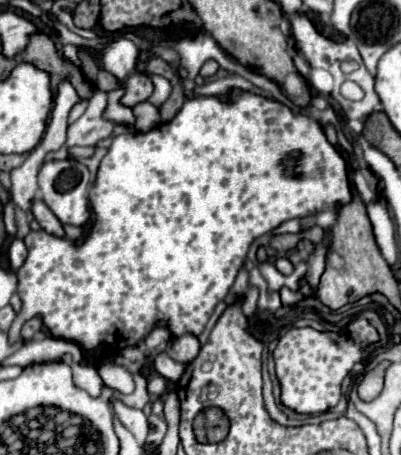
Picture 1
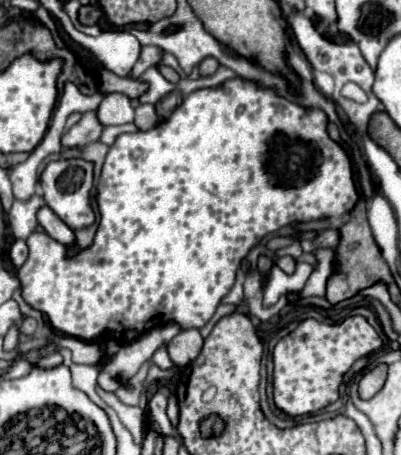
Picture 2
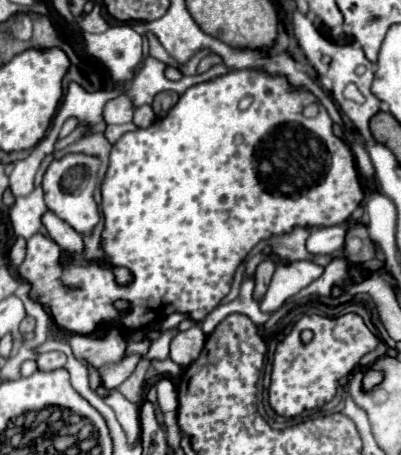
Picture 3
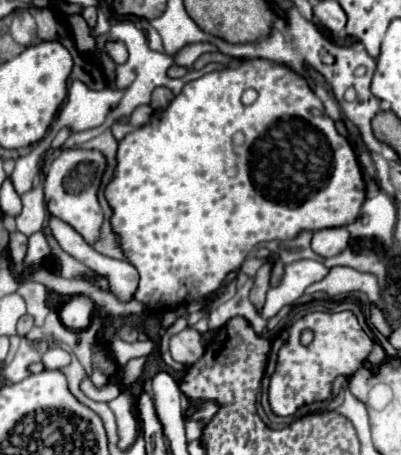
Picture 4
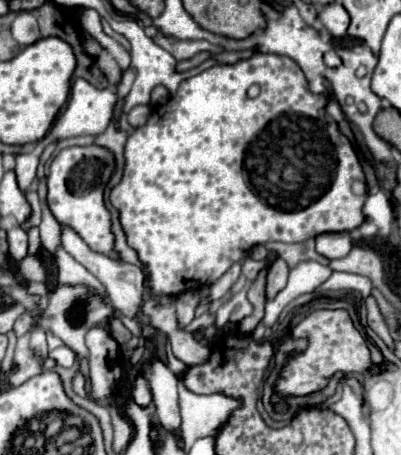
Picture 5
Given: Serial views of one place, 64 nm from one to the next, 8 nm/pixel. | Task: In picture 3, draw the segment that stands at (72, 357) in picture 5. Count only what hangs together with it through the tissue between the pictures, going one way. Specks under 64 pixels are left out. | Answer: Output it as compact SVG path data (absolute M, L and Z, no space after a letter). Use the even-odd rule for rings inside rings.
M44 352L38 358L38 368L40 370L56 370L66 364L66 354L62 352Z

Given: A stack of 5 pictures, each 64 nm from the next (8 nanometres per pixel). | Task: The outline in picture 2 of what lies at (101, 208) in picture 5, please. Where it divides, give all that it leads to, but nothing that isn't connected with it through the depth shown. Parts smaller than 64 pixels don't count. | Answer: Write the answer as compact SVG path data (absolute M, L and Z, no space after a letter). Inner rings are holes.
M68 158L68 160L56 160L46 166L46 170L40 176L42 196L46 200L46 206L52 208L60 220L64 220L72 230L88 228L94 224L94 208L90 202L90 192L94 184L94 164L82 158Z

